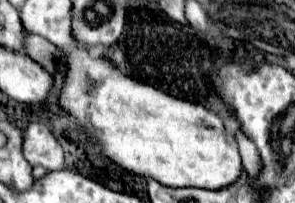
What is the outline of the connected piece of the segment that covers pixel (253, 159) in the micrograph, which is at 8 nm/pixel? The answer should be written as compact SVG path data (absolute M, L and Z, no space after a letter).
M236 135L236 139L238 139L242 163L244 163L244 167L248 167L248 175L256 177L260 167L258 167L258 151L256 151L254 143L248 137L242 137L242 135Z

